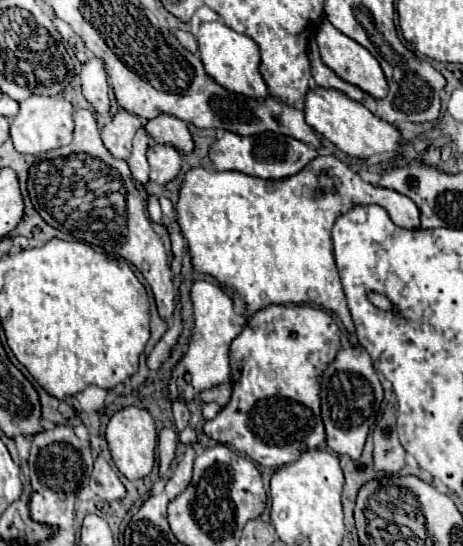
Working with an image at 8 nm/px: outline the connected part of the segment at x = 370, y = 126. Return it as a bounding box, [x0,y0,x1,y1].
[304,90,402,158]

